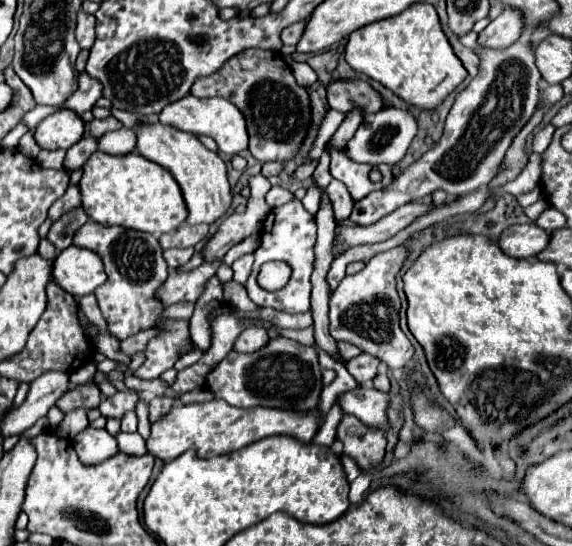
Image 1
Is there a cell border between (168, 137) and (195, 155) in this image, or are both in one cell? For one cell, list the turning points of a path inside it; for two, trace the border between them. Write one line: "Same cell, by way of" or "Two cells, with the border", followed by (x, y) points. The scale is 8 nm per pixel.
Same cell, by way of (177, 146)

